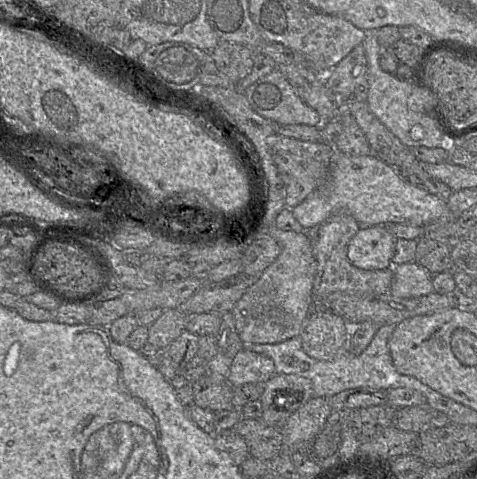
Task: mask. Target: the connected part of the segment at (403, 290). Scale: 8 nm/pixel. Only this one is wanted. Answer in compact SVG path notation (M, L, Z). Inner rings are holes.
M411 261L392 267L391 297L414 298L434 292L432 274L417 262Z

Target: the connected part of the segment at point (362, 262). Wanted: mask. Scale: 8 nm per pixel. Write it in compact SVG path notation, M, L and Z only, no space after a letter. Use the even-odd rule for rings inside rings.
M384 225L361 226L347 245L347 257L354 266L364 270L391 267L396 239Z

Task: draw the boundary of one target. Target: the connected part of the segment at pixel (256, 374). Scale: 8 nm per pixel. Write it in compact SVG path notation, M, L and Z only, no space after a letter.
M243 348L232 359L228 383L232 387L237 387L266 382L274 374L275 365L271 358Z

